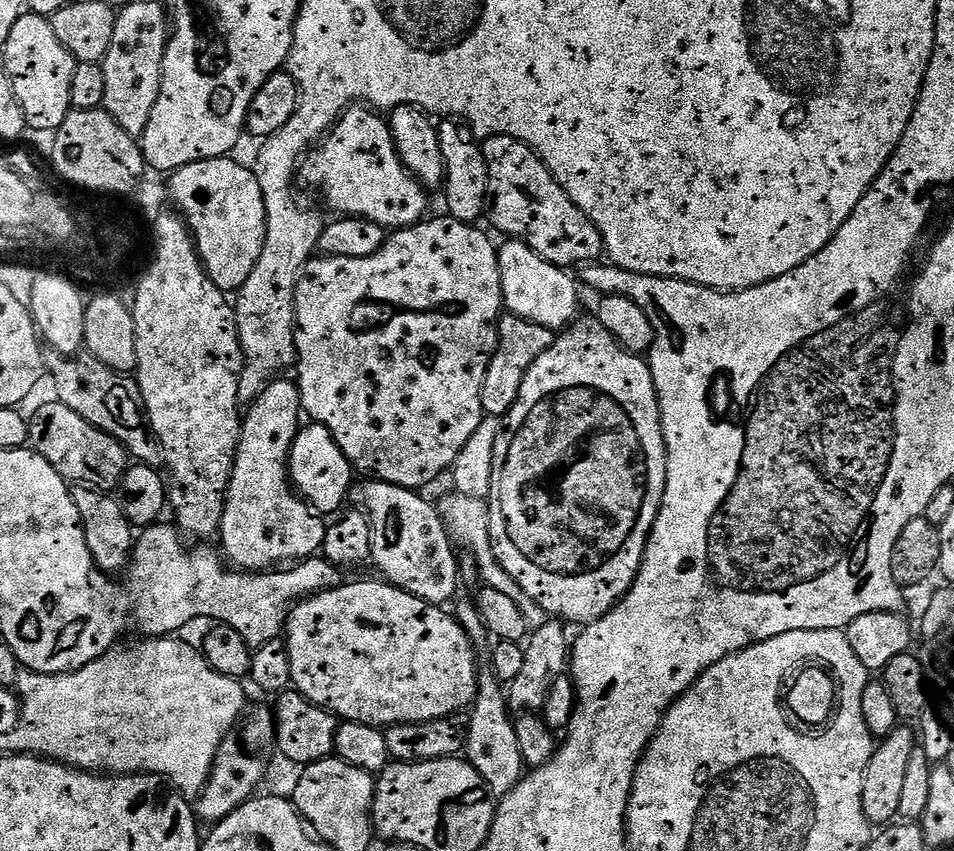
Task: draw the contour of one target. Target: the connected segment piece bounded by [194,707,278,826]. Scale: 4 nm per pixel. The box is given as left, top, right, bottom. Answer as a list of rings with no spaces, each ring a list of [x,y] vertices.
[[[252,708],[245,711],[241,721],[231,728],[218,750],[208,775],[206,786],[195,797],[194,811],[201,821],[208,826],[215,826],[225,820],[234,810],[238,810],[245,802],[257,795],[260,783],[272,764],[272,755],[277,755],[276,717],[273,709]]]

